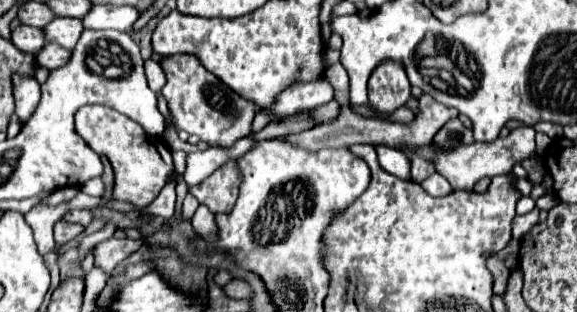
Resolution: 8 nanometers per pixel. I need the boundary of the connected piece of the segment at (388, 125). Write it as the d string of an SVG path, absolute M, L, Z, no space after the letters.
M422 95L420 97L420 109L418 109L418 115L410 121L410 123L394 123L394 121L386 121L386 119L368 119L368 117L362 117L362 115L354 115L354 111L350 111L348 105L340 107L340 115L330 121L330 123L322 123L322 125L316 125L314 129L308 129L308 131L302 131L302 133L296 133L296 135L288 135L286 139L292 141L294 145L300 145L300 147L306 147L306 149L322 149L322 147L344 147L344 145L356 145L356 143L370 143L370 145L388 145L388 147L394 147L394 149L402 149L406 151L408 159L412 161L414 159L414 153L432 143L432 137L434 133L450 119L450 117L456 117L458 111L452 109L450 113L450 107L438 103L434 97L430 95Z

